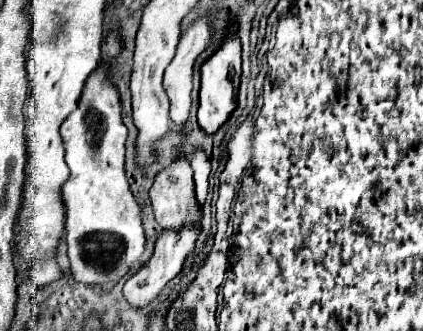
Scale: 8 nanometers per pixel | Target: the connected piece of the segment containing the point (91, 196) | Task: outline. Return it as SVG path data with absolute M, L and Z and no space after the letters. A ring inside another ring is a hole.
M99 67L91 73L91 79L87 79L83 93L79 97L79 107L67 117L67 121L61 125L61 137L65 145L65 163L69 167L69 179L63 185L63 203L67 209L65 215L65 241L67 241L67 255L71 263L71 275L73 281L83 285L101 285L105 281L119 281L123 279L131 265L137 263L143 257L145 251L145 235L141 227L139 217L139 205L129 189L127 177L125 177L125 139L127 139L127 127L123 123L123 109L121 109L121 95L103 75L103 67Z

